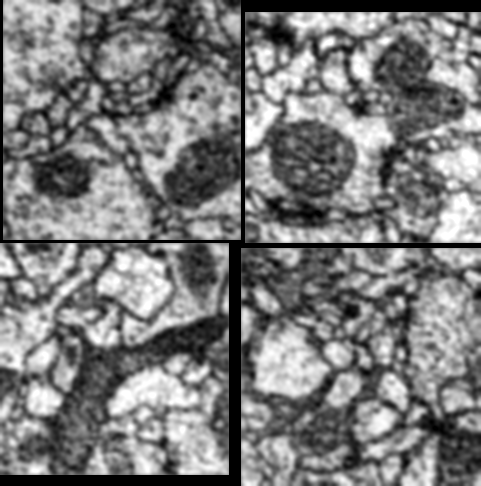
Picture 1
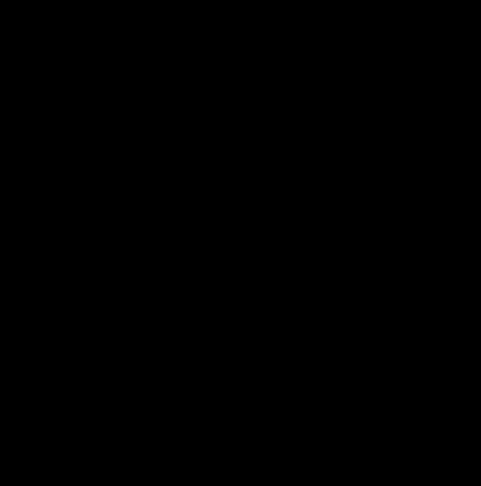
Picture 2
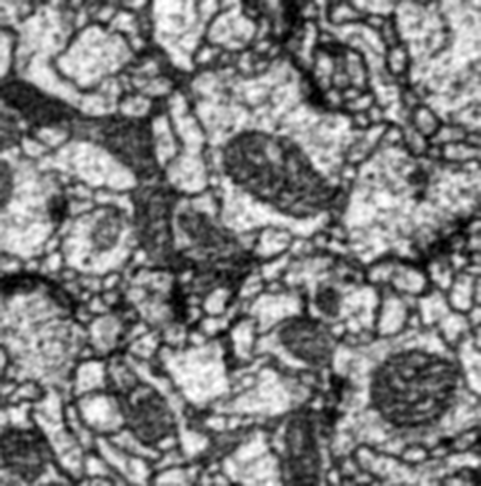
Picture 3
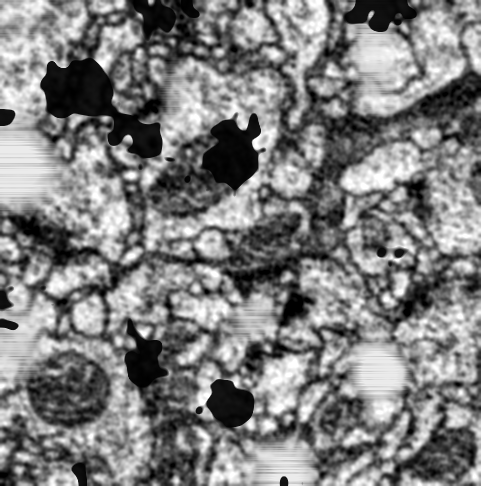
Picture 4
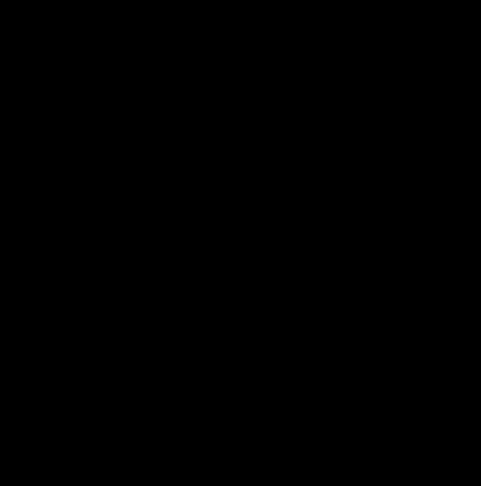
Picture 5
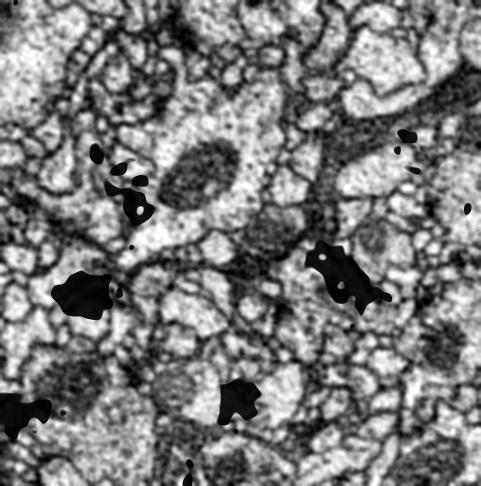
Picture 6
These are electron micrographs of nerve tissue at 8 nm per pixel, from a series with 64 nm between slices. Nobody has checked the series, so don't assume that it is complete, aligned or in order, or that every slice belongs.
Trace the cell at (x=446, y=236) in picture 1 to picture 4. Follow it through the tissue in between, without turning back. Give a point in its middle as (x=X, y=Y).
(x=229, y=469)

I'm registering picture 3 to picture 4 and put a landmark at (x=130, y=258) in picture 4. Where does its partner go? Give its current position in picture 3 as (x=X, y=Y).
(x=350, y=258)

